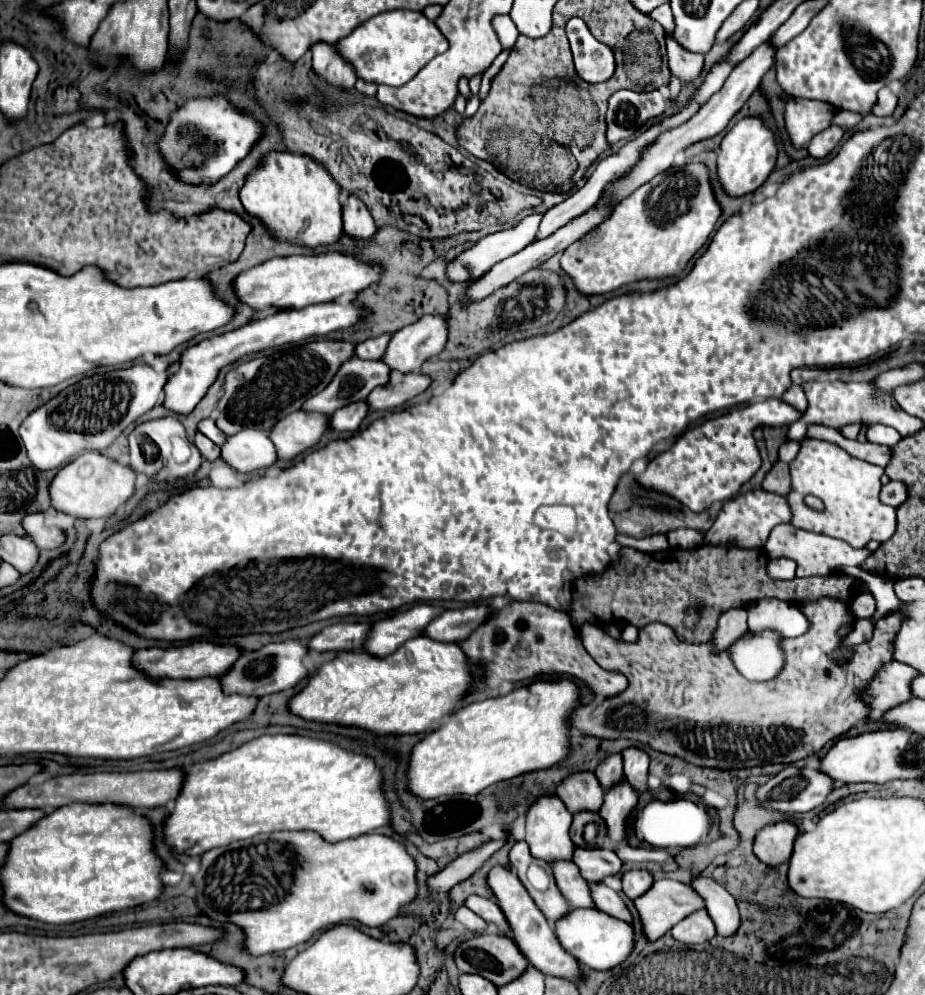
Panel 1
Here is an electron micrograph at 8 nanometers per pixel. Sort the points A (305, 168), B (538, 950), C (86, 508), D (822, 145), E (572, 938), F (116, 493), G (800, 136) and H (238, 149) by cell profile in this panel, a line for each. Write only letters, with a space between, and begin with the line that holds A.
A
B
C F
D
E
G
H

